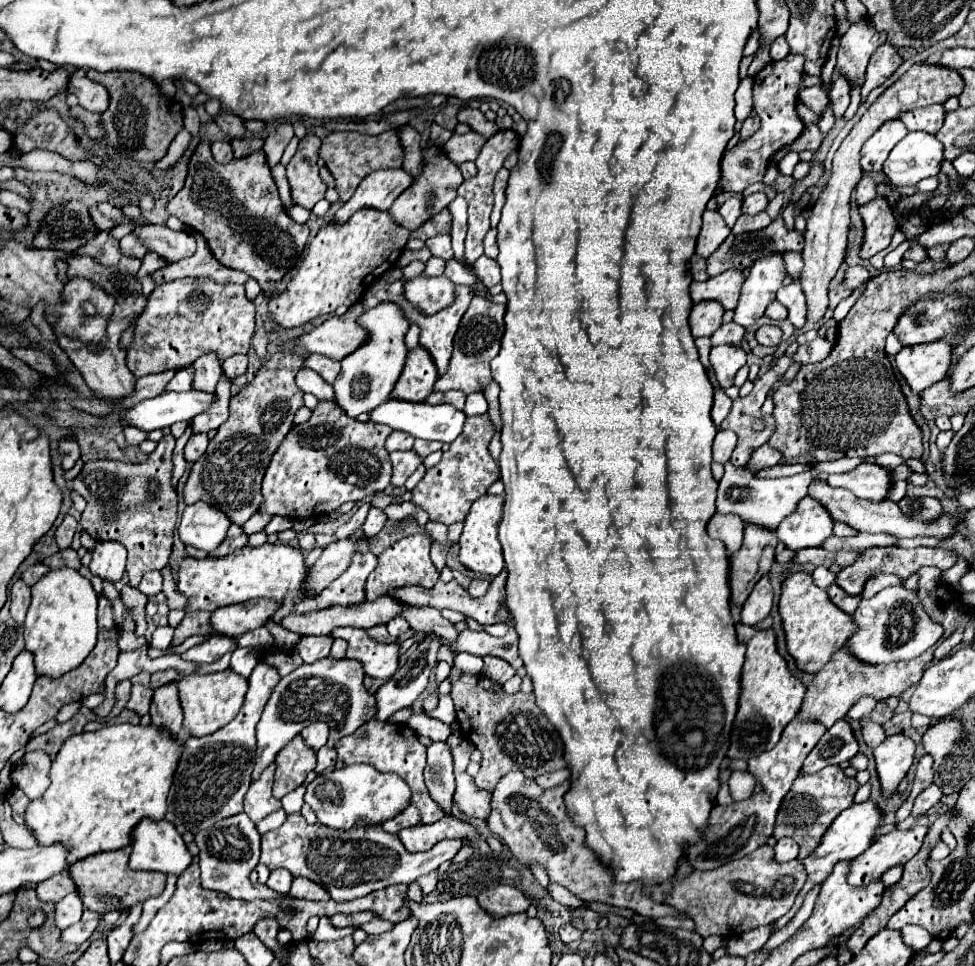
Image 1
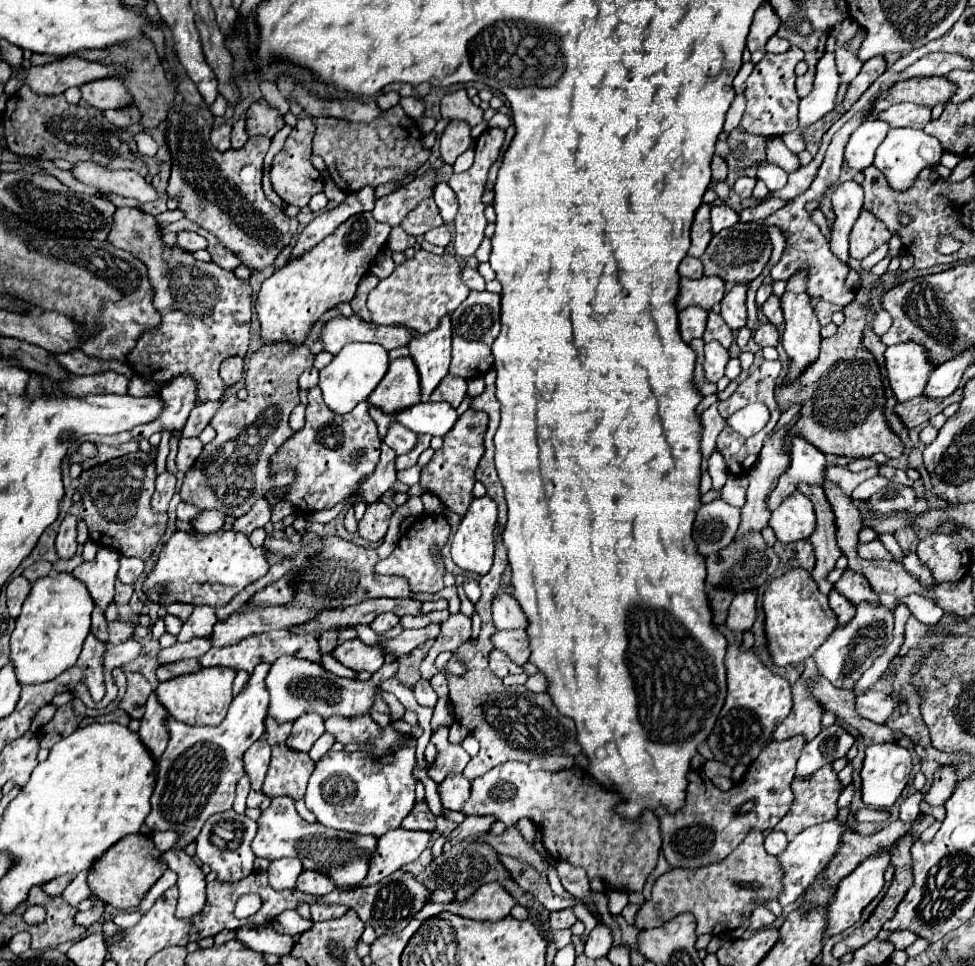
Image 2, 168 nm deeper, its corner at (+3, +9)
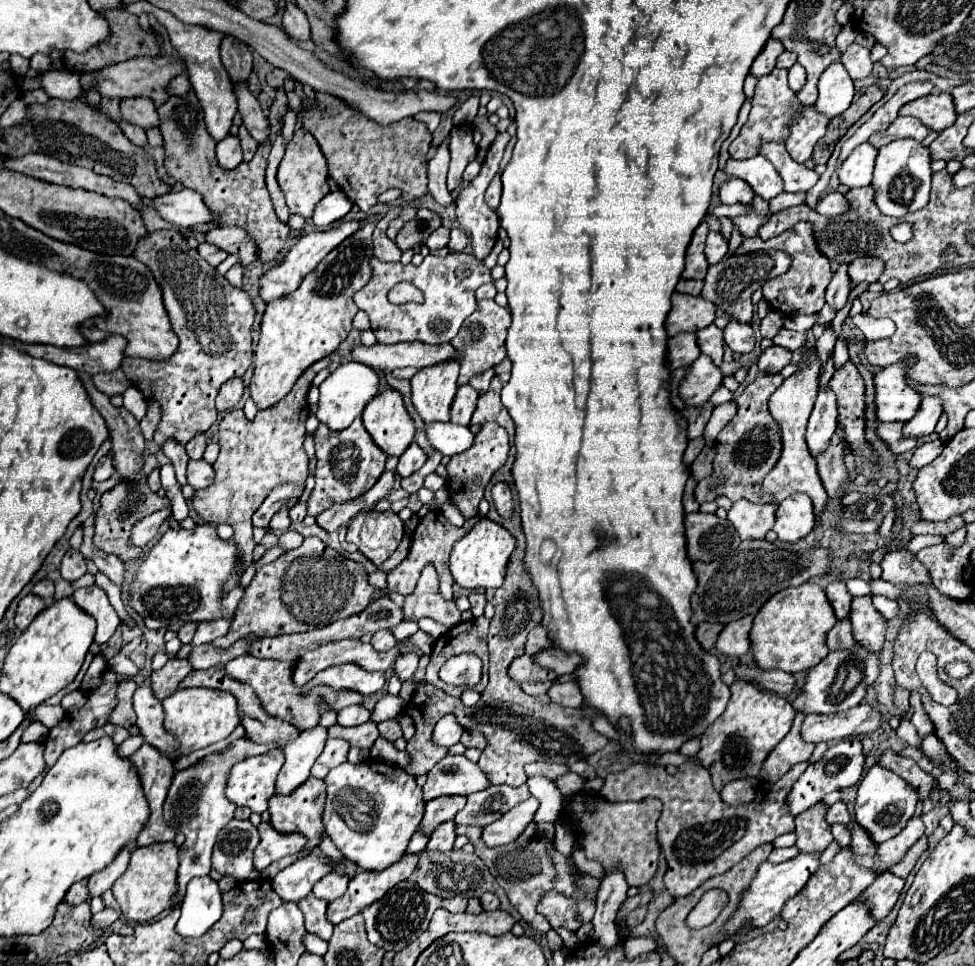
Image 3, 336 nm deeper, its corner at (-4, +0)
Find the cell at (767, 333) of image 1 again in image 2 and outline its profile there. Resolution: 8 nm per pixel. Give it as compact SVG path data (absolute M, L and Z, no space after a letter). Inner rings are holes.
M763 323L753 331L753 341L759 347L775 347L779 343L779 331L771 323Z

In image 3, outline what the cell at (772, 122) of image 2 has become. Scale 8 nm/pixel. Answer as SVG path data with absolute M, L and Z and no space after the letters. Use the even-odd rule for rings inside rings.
M774 68L770 74L758 80L748 122L742 126L738 138L730 144L730 156L744 160L756 156L760 152L760 146L766 142L786 142L790 134L790 126L794 118L800 114L800 110L802 110L802 102L798 100L796 92L790 90L788 86L788 70Z

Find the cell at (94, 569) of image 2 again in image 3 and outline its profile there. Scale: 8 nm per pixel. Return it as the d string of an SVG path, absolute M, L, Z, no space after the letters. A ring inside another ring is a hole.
M86 586L86 588L78 588L74 594L72 594L72 600L82 608L86 610L88 614L92 614L98 622L98 628L96 628L96 636L94 636L94 642L98 644L104 644L110 640L110 636L116 632L116 628L120 626L120 618L116 614L116 610L112 608L106 592L100 588L100 586Z

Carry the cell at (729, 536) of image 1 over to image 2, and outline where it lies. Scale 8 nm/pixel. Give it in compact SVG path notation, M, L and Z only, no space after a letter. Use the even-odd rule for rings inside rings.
M715 499L711 503L701 505L697 515L695 515L695 523L693 523L693 541L697 543L697 551L703 557L707 557L707 555L717 553L723 547L727 547L735 539L739 521L741 521L741 509L737 509L737 507L729 505L729 503L723 503L721 499Z

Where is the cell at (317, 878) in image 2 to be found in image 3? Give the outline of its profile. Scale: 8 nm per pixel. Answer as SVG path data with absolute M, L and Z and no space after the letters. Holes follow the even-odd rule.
M326 874L324 880L320 880L320 882L314 886L312 894L314 894L316 898L322 898L322 900L326 900L326 902L332 902L332 900L336 900L338 896L342 896L342 894L346 892L346 886L348 886L348 878L346 878L346 876Z

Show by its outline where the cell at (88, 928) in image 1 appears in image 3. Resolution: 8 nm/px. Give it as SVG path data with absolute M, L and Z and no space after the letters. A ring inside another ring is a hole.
M104 908L102 912L92 914L92 926L94 926L96 930L100 930L100 928L110 926L110 924L112 924L112 922L116 922L118 918L120 918L120 914L118 914L116 910L112 910L112 908Z

